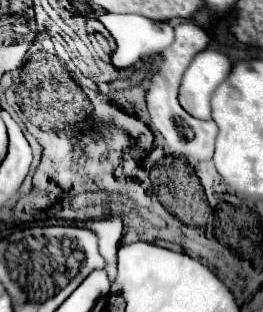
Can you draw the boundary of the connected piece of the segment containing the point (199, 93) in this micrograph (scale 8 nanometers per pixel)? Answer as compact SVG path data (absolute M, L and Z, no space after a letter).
M214 49L200 51L186 69L180 85L180 105L196 119L210 119L210 97L228 77L230 59Z

